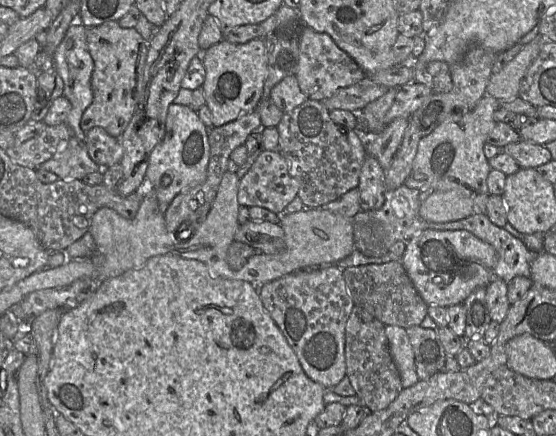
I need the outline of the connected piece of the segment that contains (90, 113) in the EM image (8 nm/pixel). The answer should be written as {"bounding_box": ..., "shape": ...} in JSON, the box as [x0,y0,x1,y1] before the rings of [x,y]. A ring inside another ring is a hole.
{"bounding_box":[80,21,148,138],"shape":[[[109,21],[99,26],[86,28],[86,38],[87,38],[88,50],[94,62],[94,69],[93,69],[92,76],[91,76],[91,88],[93,92],[93,101],[91,105],[84,111],[81,121],[80,121],[80,126],[85,134],[94,127],[101,127],[109,135],[119,138],[124,133],[125,129],[127,128],[135,112],[136,105],[137,105],[137,101],[136,101],[137,92],[139,91],[139,97],[140,97],[140,91],[144,89],[144,66],[145,66],[146,58],[147,58],[147,52],[148,52],[147,43],[148,42],[142,38],[141,34],[137,32],[135,28],[122,28],[119,25],[118,21]]]}

